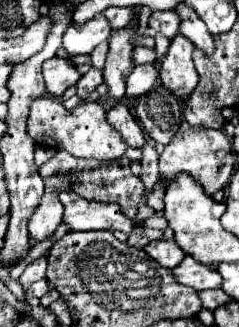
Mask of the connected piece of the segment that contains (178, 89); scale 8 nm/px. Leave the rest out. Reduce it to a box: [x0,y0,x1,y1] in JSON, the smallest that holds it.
[159,34,197,98]

